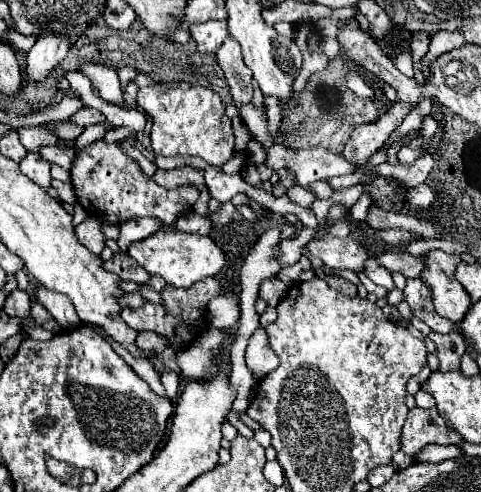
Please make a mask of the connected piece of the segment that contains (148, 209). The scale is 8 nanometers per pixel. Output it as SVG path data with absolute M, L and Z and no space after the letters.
M102 139L88 147L82 147L76 153L70 177L78 203L88 215L96 219L100 217L104 223L119 224L136 217L156 217L162 223L174 223L182 211L186 213L192 209L200 195L192 185L184 185L182 189L164 189L156 185L156 181L148 179L140 171L140 166L126 157L116 143L106 145Z

